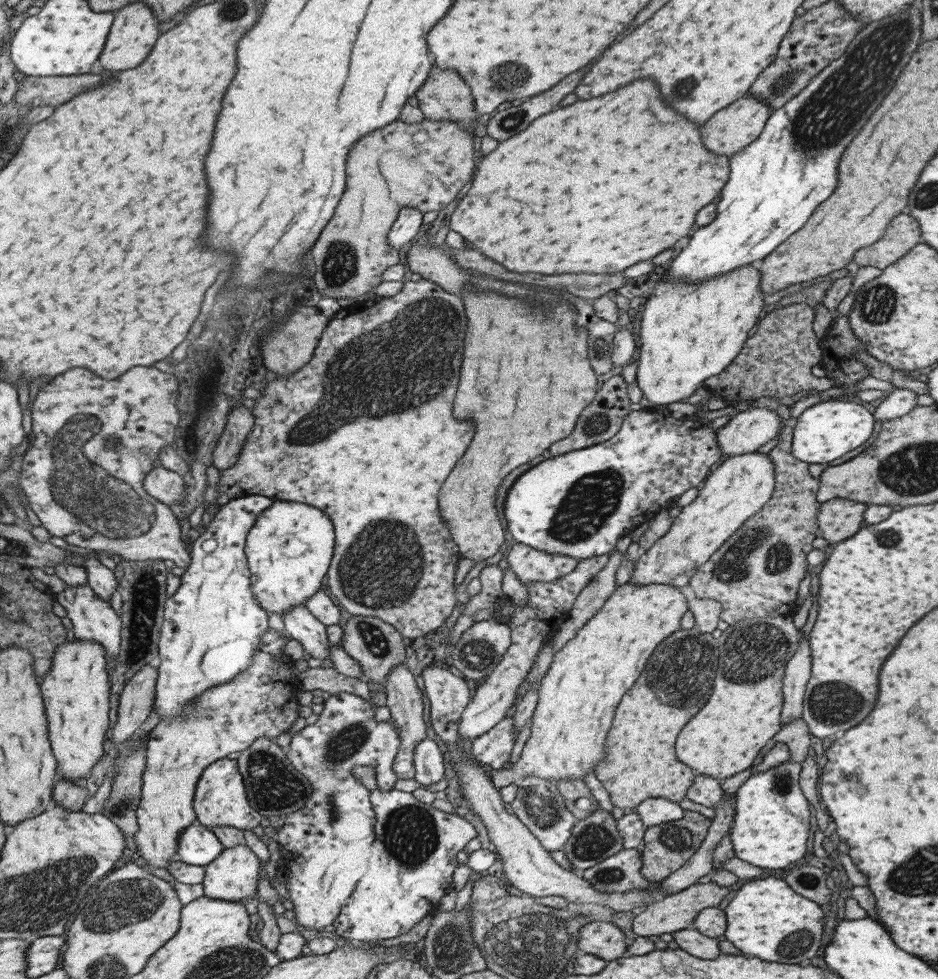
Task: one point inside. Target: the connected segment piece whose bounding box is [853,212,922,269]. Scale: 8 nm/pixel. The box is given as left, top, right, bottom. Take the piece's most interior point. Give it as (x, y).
(903, 233)

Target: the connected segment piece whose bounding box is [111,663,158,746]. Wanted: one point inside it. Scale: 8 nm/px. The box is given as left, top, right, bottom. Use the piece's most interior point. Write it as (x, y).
(136, 700)

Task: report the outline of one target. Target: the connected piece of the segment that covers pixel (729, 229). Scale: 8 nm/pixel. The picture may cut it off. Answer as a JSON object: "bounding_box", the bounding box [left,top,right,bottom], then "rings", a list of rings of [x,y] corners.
{"bounding_box":[658,3,921,286],"rings":[[[912,3],[900,14],[867,24],[852,39],[846,52],[838,60],[827,64],[820,74],[813,76],[809,84],[786,104],[771,111],[760,136],[729,159],[730,180],[720,194],[718,214],[714,222],[708,224],[708,228],[704,226],[702,230],[694,232],[688,246],[681,250],[658,282],[680,282],[694,286],[706,279],[724,276],[727,272],[732,272],[732,269],[766,258],[790,234],[800,230],[808,222],[810,214],[818,208],[818,204],[822,204],[836,190],[838,164],[844,148],[866,124],[870,114],[880,106],[882,98],[892,90],[894,80],[920,44],[921,26],[918,3]]]}

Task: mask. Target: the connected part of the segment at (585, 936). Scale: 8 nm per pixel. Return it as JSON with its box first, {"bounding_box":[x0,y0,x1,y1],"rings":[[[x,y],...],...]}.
{"bounding_box":[577,920,627,960],"rings":[[[594,920],[580,928],[577,948],[598,958],[616,960],[627,952],[626,938],[613,923]]]}

